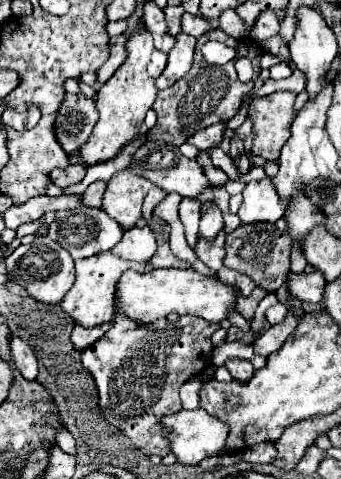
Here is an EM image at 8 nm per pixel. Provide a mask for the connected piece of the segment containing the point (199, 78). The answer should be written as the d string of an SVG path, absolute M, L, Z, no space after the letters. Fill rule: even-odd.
M221 28L209 30L207 34L203 34L201 38L197 38L193 68L181 80L177 80L171 88L159 90L157 100L153 104L153 110L157 112L157 124L155 124L155 128L147 130L147 138L179 146L179 144L185 142L185 134L193 134L193 130L201 130L205 126L231 120L237 114L239 106L241 106L241 98L253 88L253 82L259 76L259 56L261 56L261 48L257 44L235 40L229 34L225 34ZM207 40L217 40L217 42L223 42L223 44L227 44L231 48L237 48L237 52L245 52L245 58L249 58L253 62L253 68L255 68L253 80L247 82L247 84L241 82L237 78L233 60L227 62L227 64L223 64L223 66L211 66L211 64L207 64L203 60L203 56L201 56L201 46Z

